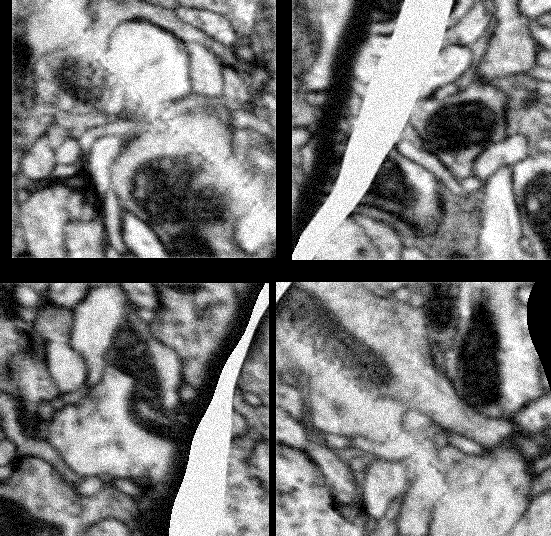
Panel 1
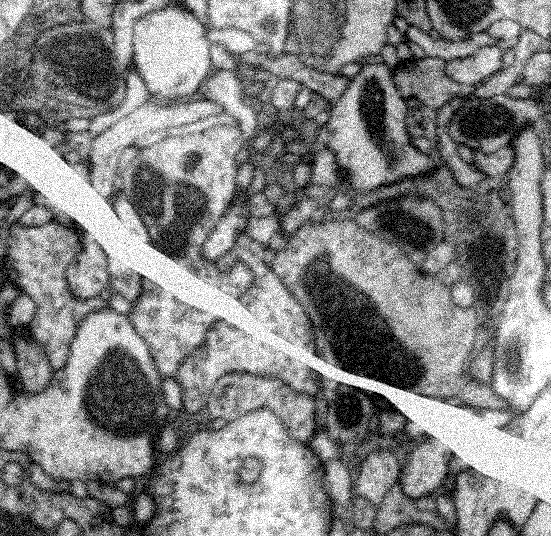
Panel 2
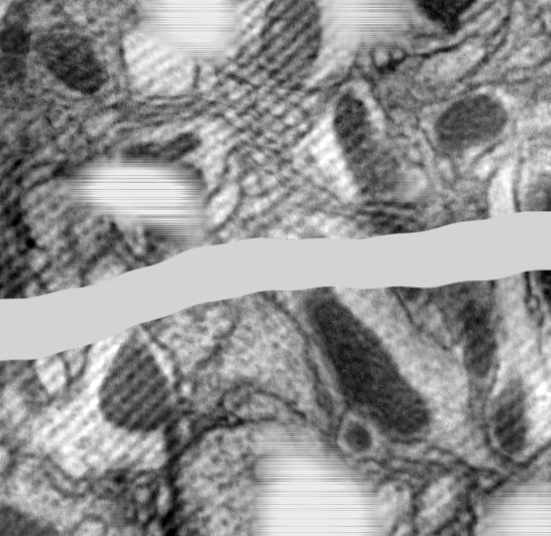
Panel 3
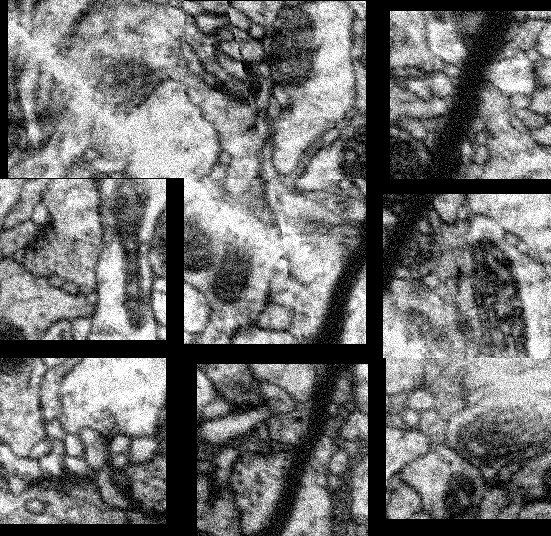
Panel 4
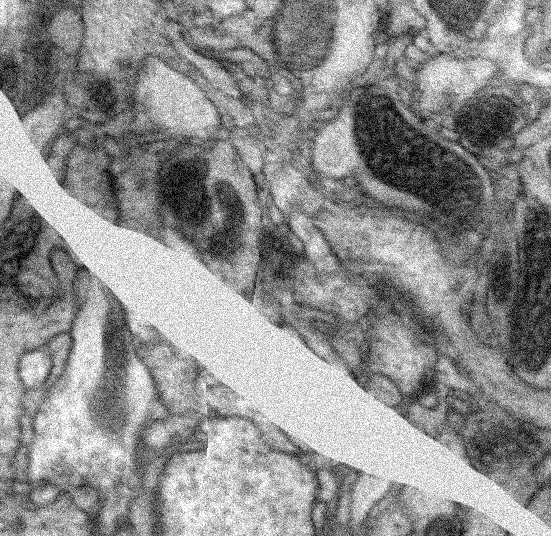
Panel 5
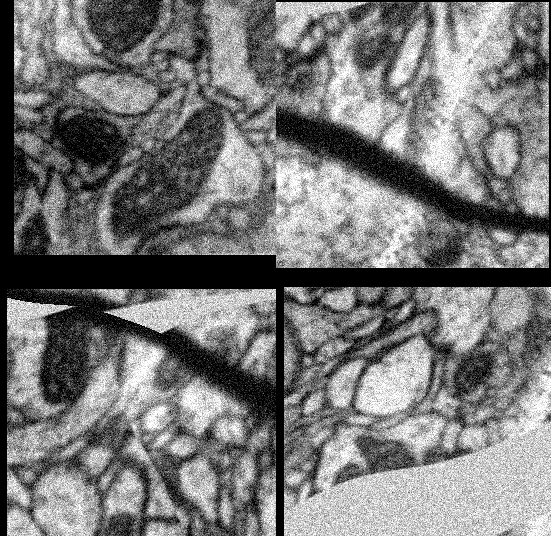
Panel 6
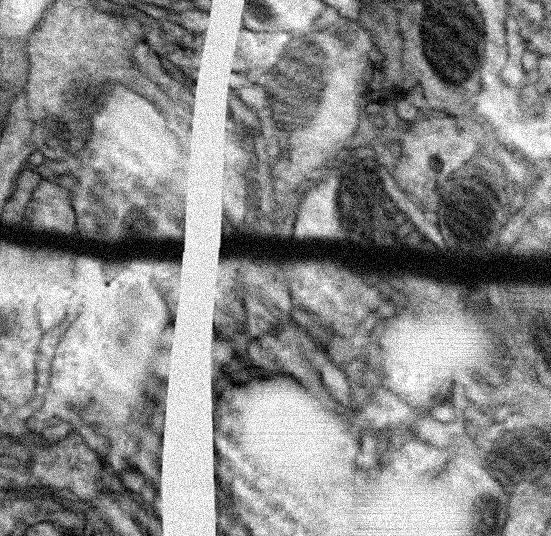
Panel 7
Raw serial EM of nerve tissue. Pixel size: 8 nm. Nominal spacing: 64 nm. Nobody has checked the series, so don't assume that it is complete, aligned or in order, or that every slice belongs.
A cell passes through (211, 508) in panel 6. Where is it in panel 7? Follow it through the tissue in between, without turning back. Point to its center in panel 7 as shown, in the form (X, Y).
(400, 471)

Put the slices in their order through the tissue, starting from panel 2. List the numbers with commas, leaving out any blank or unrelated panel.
2, 3, 1, 6, 5, 7, 4

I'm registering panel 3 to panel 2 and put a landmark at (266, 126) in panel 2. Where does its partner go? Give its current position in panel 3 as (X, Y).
(251, 125)

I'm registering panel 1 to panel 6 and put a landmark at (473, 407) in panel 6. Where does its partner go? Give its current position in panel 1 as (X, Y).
(78, 120)

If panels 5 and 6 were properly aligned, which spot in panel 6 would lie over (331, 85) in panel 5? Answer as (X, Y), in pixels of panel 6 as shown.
(248, 106)

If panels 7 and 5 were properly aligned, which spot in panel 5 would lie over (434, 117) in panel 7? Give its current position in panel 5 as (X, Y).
(442, 59)

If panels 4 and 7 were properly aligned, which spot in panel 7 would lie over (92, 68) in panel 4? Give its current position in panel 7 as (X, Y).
(54, 76)

